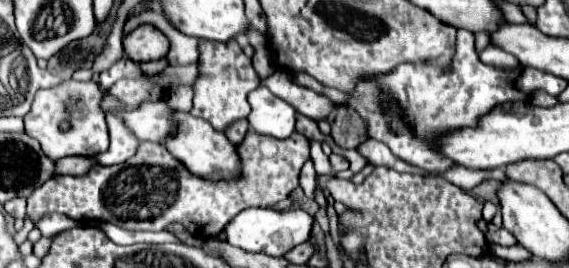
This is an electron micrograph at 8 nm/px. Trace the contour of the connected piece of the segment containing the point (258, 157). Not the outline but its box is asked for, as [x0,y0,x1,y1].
[27,129,309,239]

